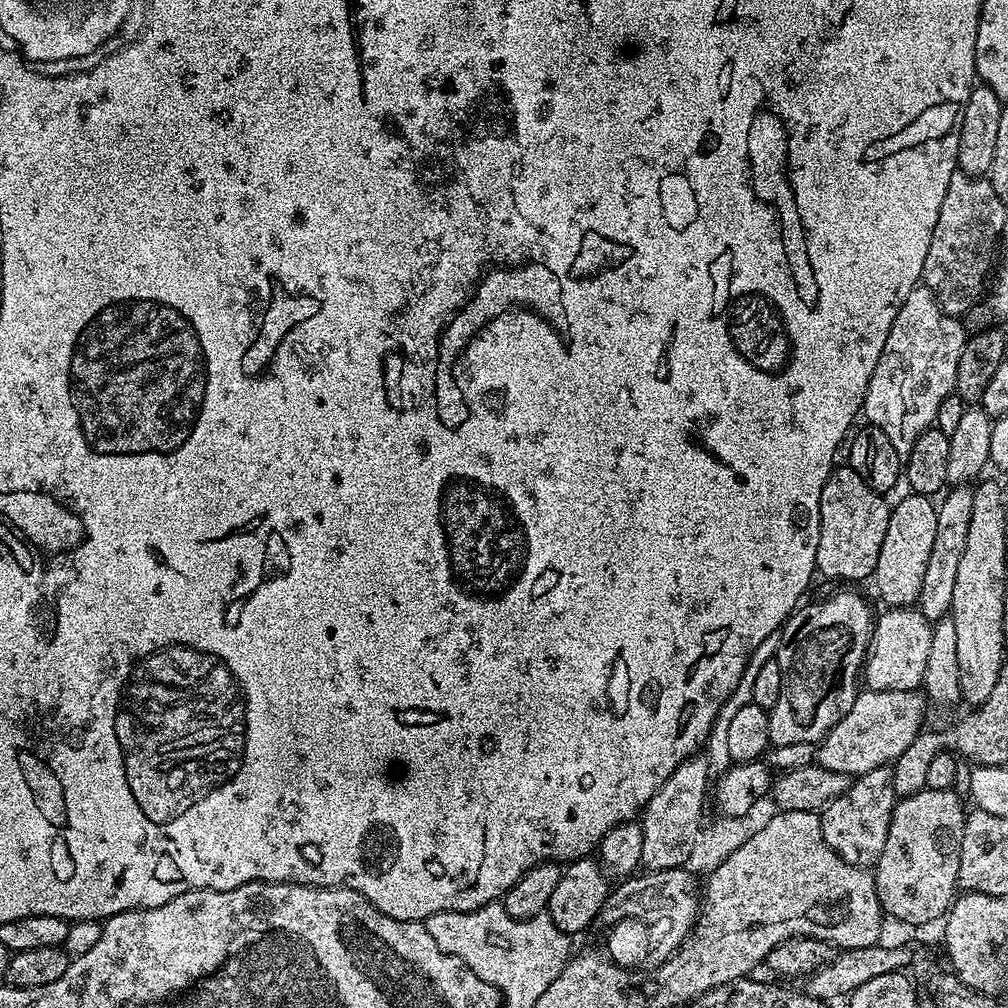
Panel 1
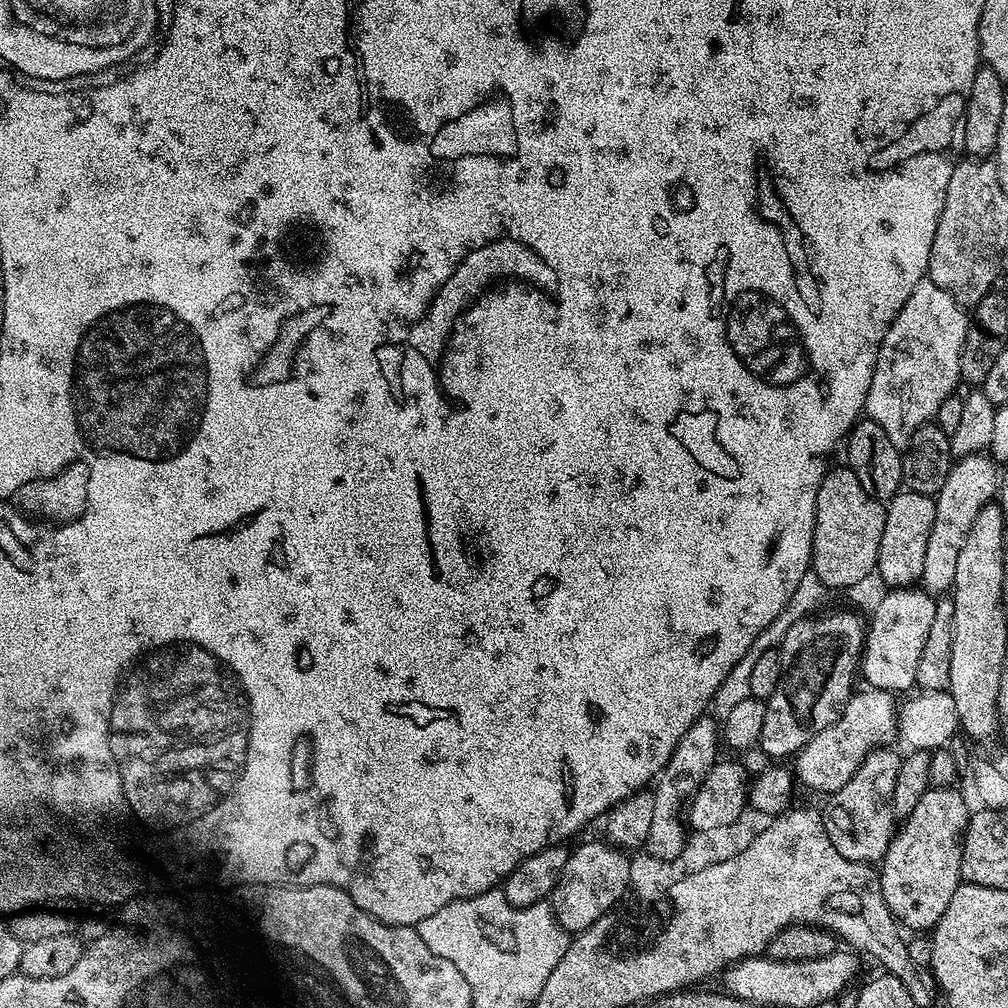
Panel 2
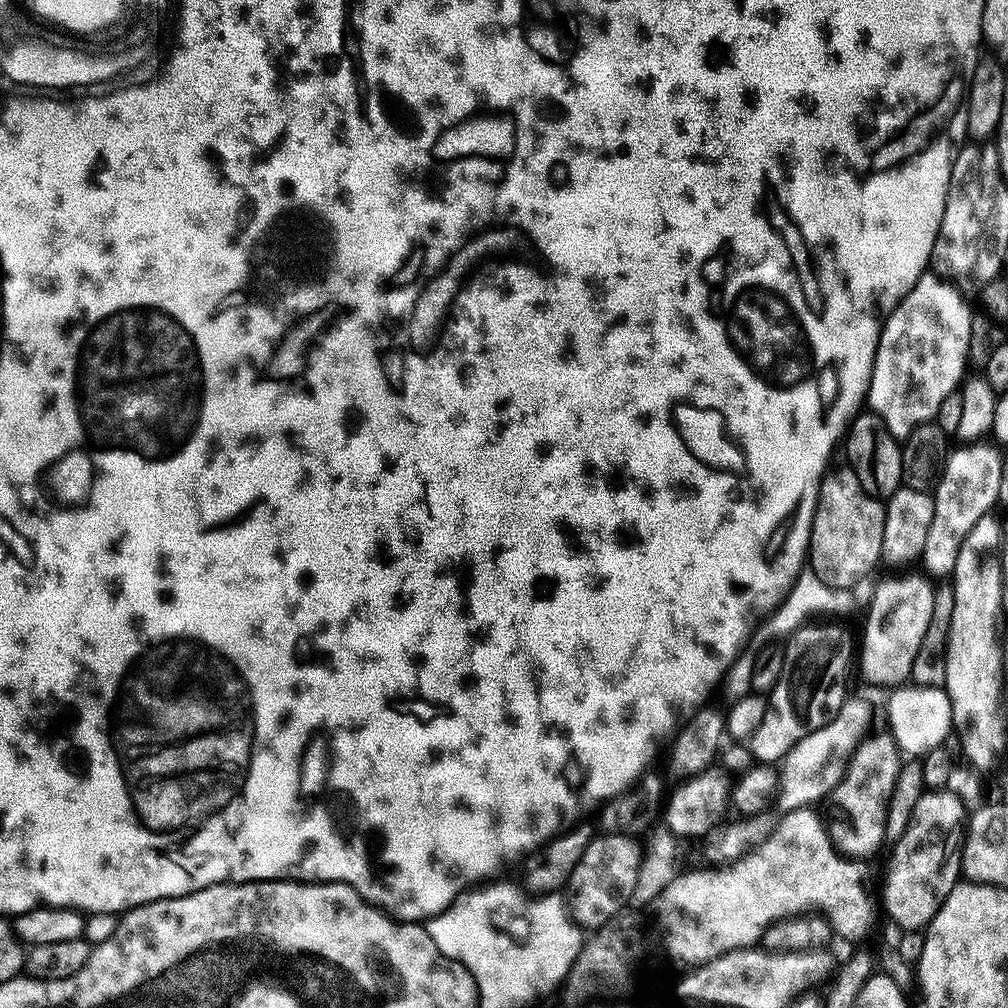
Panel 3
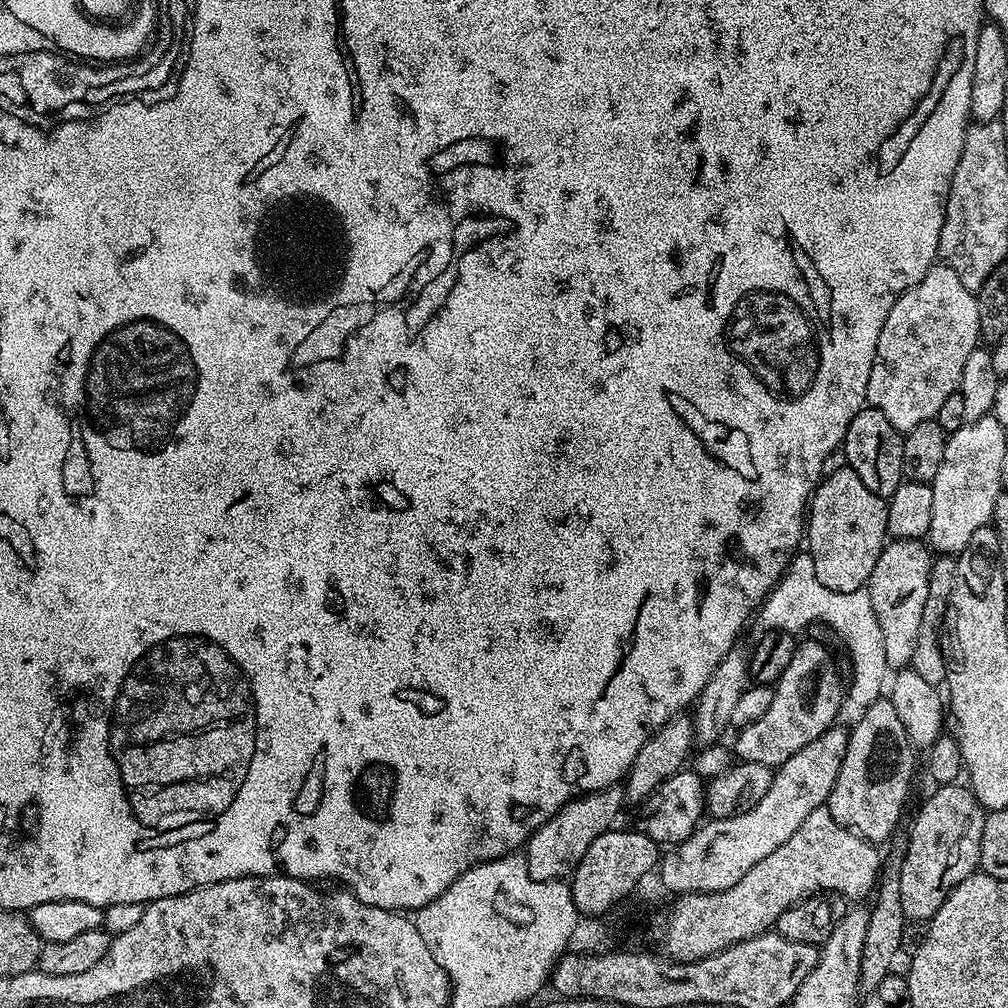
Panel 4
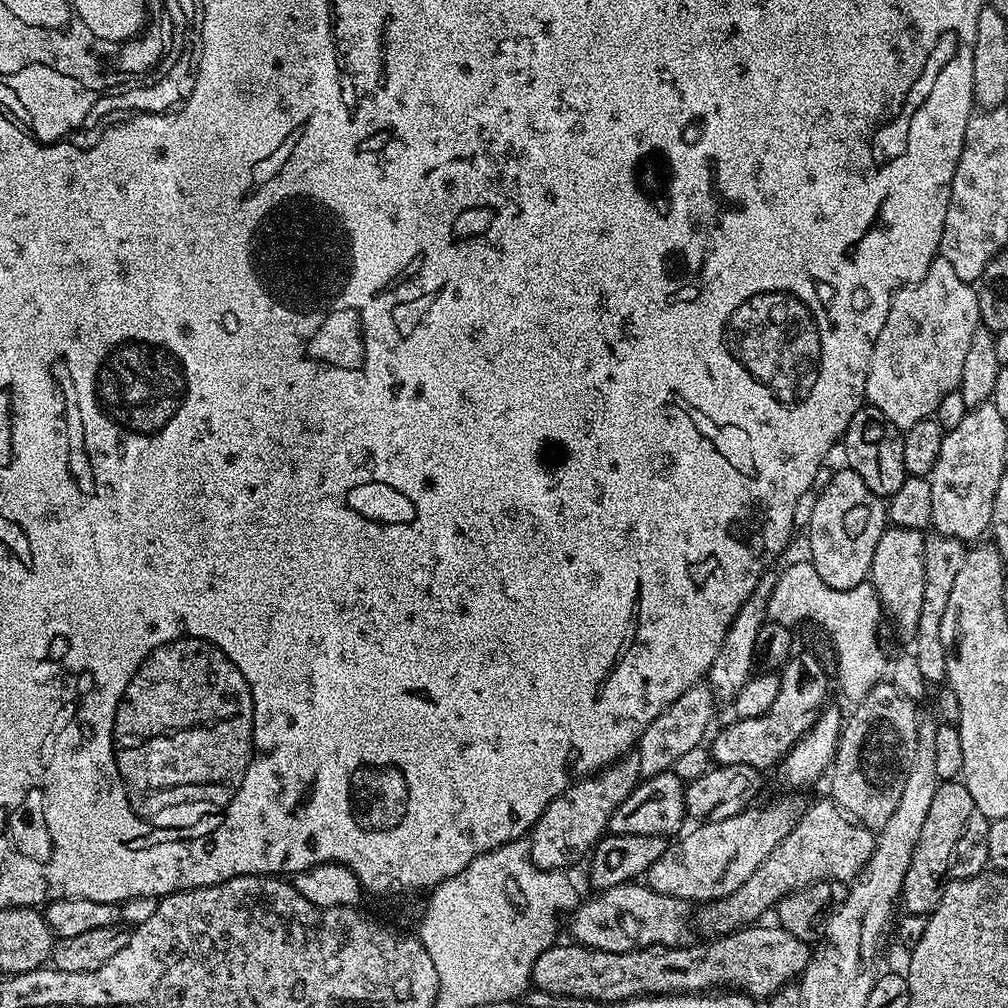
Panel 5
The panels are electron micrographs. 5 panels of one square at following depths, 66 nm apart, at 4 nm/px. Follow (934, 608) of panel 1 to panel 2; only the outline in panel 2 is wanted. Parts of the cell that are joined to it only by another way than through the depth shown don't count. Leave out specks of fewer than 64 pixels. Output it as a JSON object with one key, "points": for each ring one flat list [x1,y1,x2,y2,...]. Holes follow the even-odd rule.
{"points":[[977,454,957,459,946,478,946,486,937,492,934,526,930,526,930,539,926,541,926,559,922,562,922,574,919,587,933,598,951,593,954,573,958,571,958,554,962,554,962,545,978,510,986,506,998,492,998,468,987,455]]}

